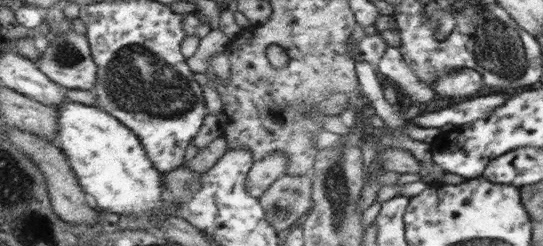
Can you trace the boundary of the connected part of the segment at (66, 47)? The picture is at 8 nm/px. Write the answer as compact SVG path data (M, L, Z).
M64 27L60 32L53 32L48 37L52 39L52 43L42 52L37 61L40 69L65 88L87 91L96 88L96 84L99 83L99 61L96 60L95 52L92 51L91 40L87 34Z

